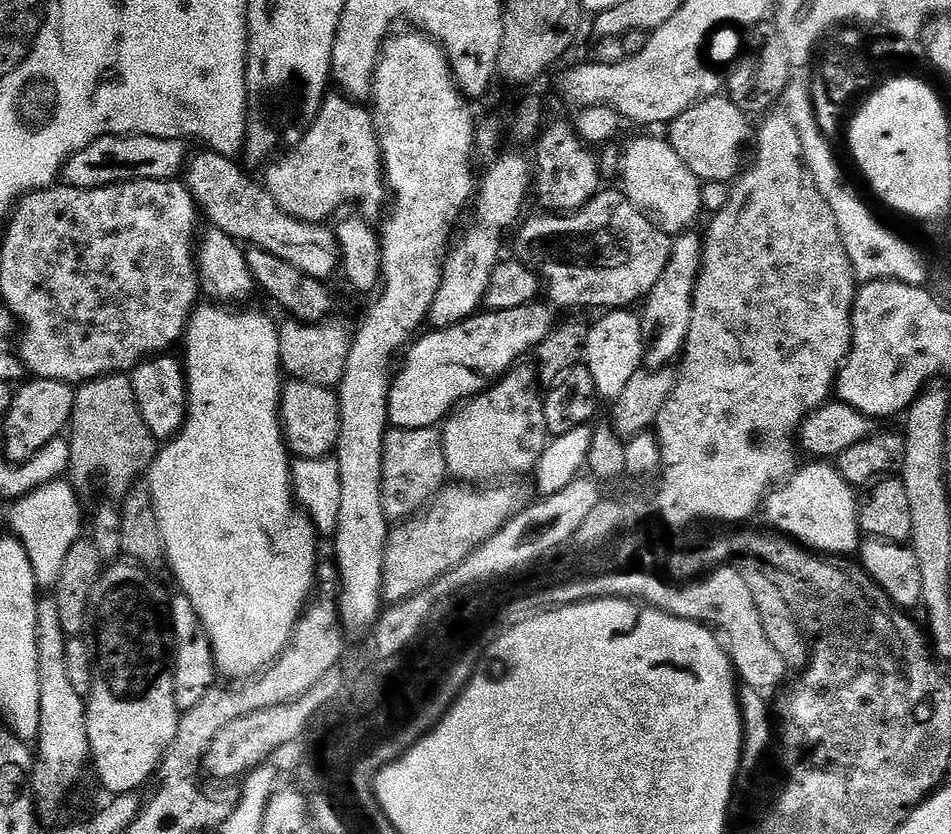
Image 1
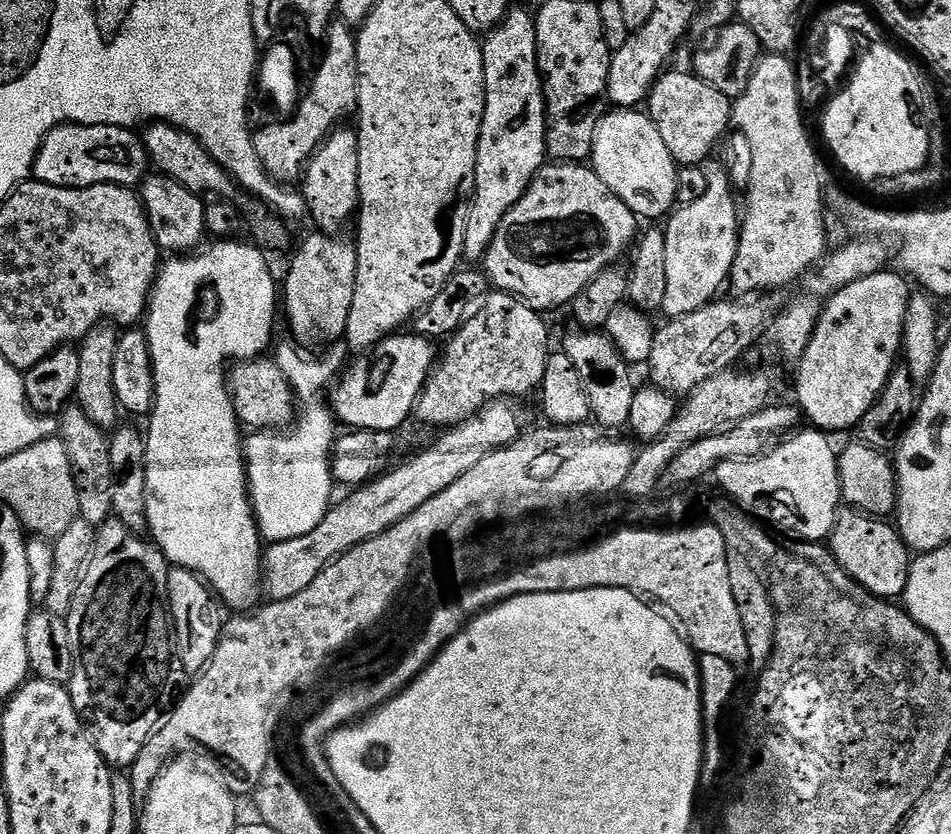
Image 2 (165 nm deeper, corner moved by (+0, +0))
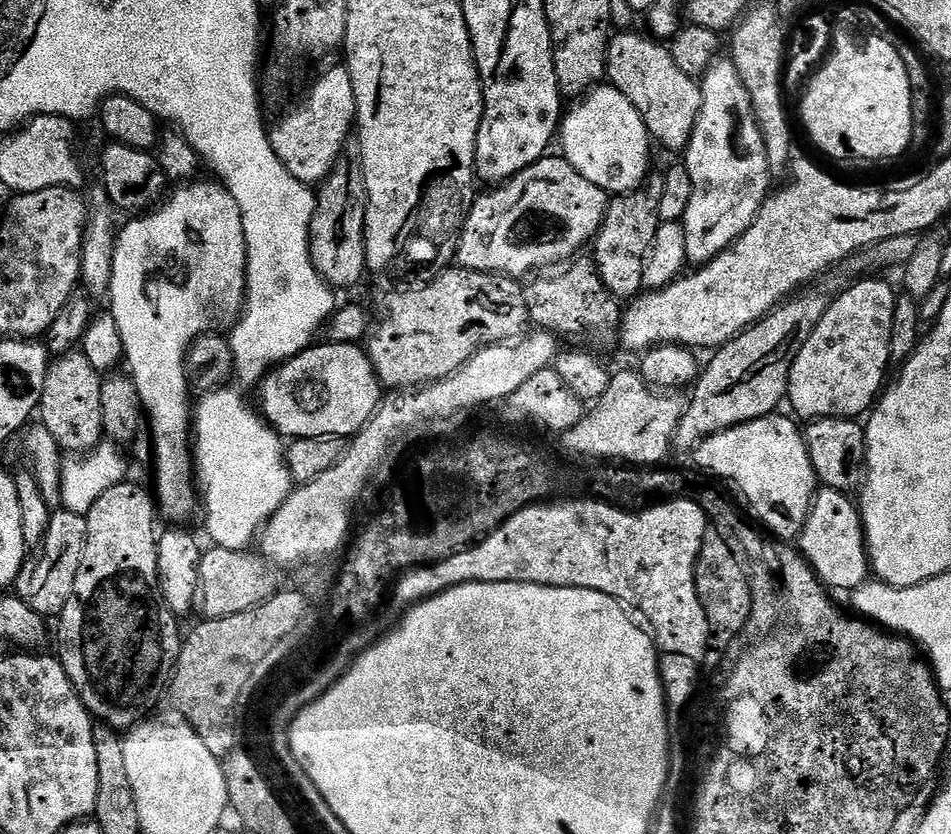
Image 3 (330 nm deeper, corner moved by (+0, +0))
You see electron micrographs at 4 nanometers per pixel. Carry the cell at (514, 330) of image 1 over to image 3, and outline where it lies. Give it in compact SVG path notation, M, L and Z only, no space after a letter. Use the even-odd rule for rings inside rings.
M313 343L312 347L299 352L293 360L285 360L278 371L269 372L258 385L259 411L281 437L292 440L323 436L351 438L360 431L360 427L372 417L374 410L380 405L382 385L367 351L360 344L320 343Z

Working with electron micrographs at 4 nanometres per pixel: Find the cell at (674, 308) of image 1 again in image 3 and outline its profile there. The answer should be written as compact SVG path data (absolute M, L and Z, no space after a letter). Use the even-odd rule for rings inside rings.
M718 58L699 81L702 106L694 134L682 153L690 176L690 206L683 218L686 254L692 266L709 264L754 222L770 195L766 146L754 106L731 59Z

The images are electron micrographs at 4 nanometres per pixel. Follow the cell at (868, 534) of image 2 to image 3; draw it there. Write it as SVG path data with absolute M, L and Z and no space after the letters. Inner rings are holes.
M821 487L798 537L798 551L814 569L820 583L829 589L851 590L865 583L870 576L870 546L864 540L864 523L857 501L836 488Z

